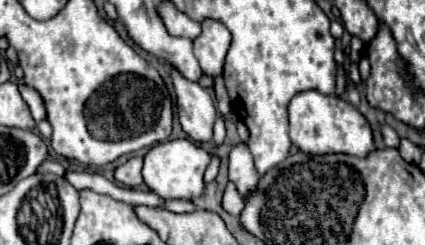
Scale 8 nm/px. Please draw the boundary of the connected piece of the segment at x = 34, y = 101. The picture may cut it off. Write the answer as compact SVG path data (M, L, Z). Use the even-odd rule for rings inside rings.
M19 86L19 90L21 90L21 96L23 96L23 100L27 102L31 114L33 114L33 120L35 122L45 120L45 106L43 106L43 100L41 100L39 92L33 90L33 88L27 88L27 86Z

